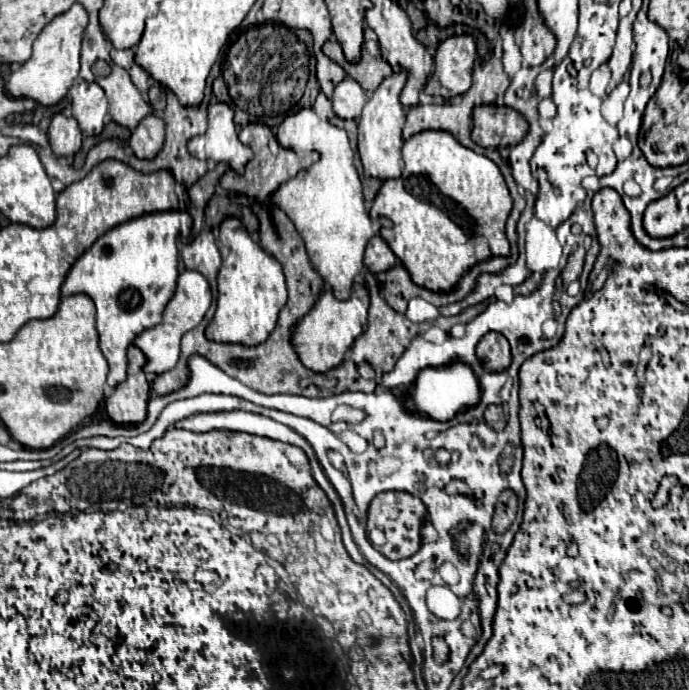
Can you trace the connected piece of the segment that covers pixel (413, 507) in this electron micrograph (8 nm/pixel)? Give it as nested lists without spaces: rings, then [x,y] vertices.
[[[385,491],[379,493],[369,507],[369,519],[367,519],[367,529],[381,529],[387,537],[387,543],[381,547],[381,553],[393,561],[397,559],[407,559],[413,553],[419,551],[421,547],[421,527],[423,527],[423,517],[425,517],[425,505],[419,497],[407,493],[407,491]]]

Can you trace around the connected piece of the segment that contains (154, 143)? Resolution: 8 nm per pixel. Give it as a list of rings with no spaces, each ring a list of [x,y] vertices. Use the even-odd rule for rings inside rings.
[[[147,115],[133,131],[131,139],[129,139],[129,147],[133,149],[133,153],[139,159],[153,159],[161,147],[163,147],[163,139],[165,139],[165,123],[161,117],[157,115]]]

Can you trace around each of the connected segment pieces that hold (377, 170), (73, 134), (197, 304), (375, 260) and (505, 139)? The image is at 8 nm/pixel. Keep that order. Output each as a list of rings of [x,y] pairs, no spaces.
[[[399,71],[389,75],[371,95],[367,105],[363,107],[361,121],[359,121],[359,155],[365,167],[365,175],[377,177],[377,179],[397,179],[403,171],[403,161],[401,161],[401,147],[403,147],[403,137],[401,129],[405,123],[405,109],[399,101],[399,93],[405,87],[407,81],[407,71]]]
[[[61,113],[53,117],[47,137],[49,137],[51,149],[57,157],[75,155],[81,147],[81,139],[83,139],[77,121],[73,117],[65,117]]]
[[[189,269],[183,271],[177,281],[177,291],[171,297],[171,301],[167,303],[167,309],[163,313],[163,321],[159,325],[155,325],[153,329],[143,331],[135,339],[135,345],[147,355],[147,365],[145,365],[147,373],[159,375],[159,373],[165,373],[177,365],[179,353],[181,353],[181,337],[201,323],[209,305],[211,305],[211,287],[209,287],[207,279],[199,271],[189,271]]]
[[[379,235],[369,239],[369,243],[367,243],[365,265],[369,267],[371,273],[381,273],[381,271],[387,271],[395,265],[393,251],[389,249],[389,245]]]
[[[477,105],[473,109],[471,139],[481,147],[517,145],[529,129],[525,117],[505,105]]]

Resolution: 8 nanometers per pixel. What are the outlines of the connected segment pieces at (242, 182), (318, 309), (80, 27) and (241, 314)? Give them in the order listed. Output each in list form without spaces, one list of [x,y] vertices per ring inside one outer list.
[[[249,123],[245,125],[241,131],[239,131],[239,139],[243,145],[249,145],[255,159],[251,159],[245,167],[245,173],[243,175],[237,175],[235,171],[227,171],[223,177],[221,177],[221,187],[225,187],[228,192],[232,194],[245,193],[249,197],[255,197],[257,201],[263,201],[267,199],[281,183],[285,183],[287,179],[295,177],[301,169],[307,169],[311,165],[311,161],[317,161],[319,155],[317,153],[311,153],[309,159],[299,159],[291,149],[285,149],[285,147],[277,147],[275,143],[275,135],[271,133],[271,129],[267,125],[261,125],[261,123]]]
[[[361,283],[353,285],[351,299],[347,299],[347,301],[335,299],[333,291],[325,289],[321,293],[319,301],[315,303],[315,307],[293,329],[293,345],[295,345],[303,365],[317,373],[325,373],[325,371],[337,367],[343,361],[345,351],[365,331],[367,309],[369,309],[369,291]]]
[[[75,3],[69,11],[57,15],[35,39],[33,55],[17,71],[11,73],[5,89],[11,97],[29,97],[41,105],[59,103],[79,75],[79,51],[83,31],[87,27],[87,11]]]
[[[227,217],[221,223],[221,233],[217,247],[223,257],[221,271],[217,275],[219,299],[213,321],[209,323],[205,335],[217,343],[241,343],[259,345],[275,329],[277,315],[287,303],[287,287],[279,261],[263,251],[247,233],[237,217]]]

